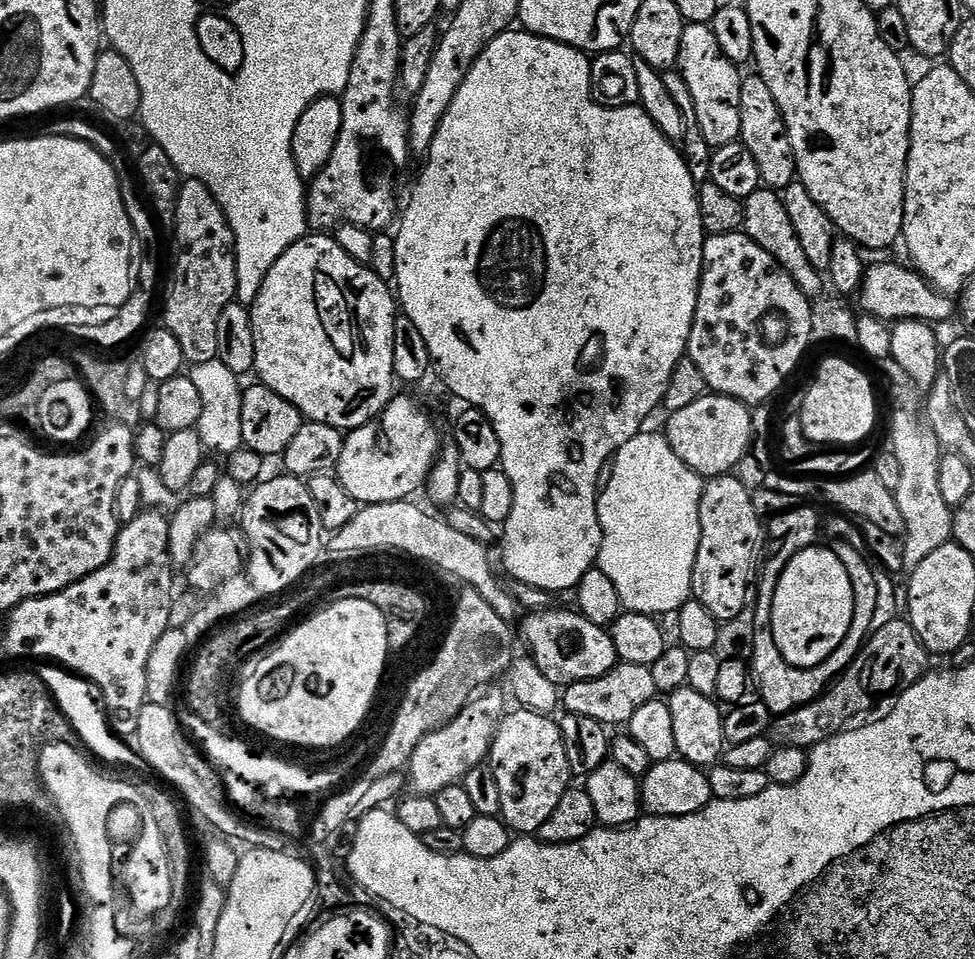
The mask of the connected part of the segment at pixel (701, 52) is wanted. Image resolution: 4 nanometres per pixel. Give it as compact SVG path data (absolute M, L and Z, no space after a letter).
M685 24L678 65L680 77L690 86L690 98L694 98L694 114L698 114L698 130L706 138L708 147L715 150L734 144L740 138L740 82L742 72L718 50L718 38L714 38L707 24Z

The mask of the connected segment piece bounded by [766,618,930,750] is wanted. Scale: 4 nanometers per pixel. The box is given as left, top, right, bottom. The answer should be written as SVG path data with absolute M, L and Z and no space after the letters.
M897 618L886 622L886 626L875 629L869 635L865 645L860 649L851 664L844 669L842 675L825 691L824 695L817 700L811 700L809 704L803 704L800 708L795 708L793 712L787 712L773 719L766 736L773 745L782 748L802 748L811 750L815 744L826 742L830 737L845 731L846 723L840 717L840 711L849 712L852 716L860 716L863 712L868 712L871 708L887 709L901 696L906 689L914 686L929 671L928 660L930 654L924 649L924 644L918 638L918 634L908 623L907 619Z

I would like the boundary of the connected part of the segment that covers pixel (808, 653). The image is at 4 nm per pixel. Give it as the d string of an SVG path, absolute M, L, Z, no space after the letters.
M831 547L803 548L782 570L772 594L772 633L776 648L794 668L822 663L850 634L854 595L850 574Z

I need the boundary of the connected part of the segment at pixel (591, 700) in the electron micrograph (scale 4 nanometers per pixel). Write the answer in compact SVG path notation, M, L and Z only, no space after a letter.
M620 662L602 678L567 685L562 692L562 708L565 713L582 718L594 718L594 722L605 726L613 726L612 724L624 726L630 718L634 718L634 713L640 707L657 699L657 696L654 676L649 665Z

